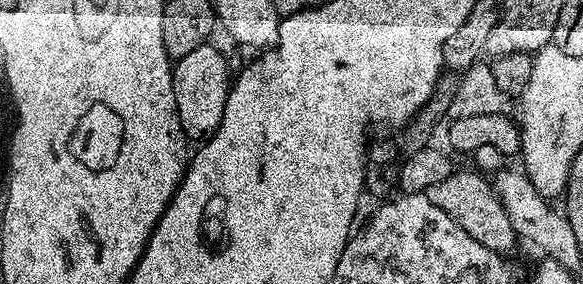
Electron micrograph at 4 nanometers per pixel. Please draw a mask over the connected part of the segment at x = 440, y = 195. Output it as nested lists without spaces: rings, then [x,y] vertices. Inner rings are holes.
[[[471,172],[450,173],[448,179],[442,180],[441,183],[432,183],[432,187],[426,189],[425,195],[432,199],[432,203],[436,203],[436,207],[440,207],[452,219],[456,219],[456,223],[464,227],[464,231],[468,231],[472,239],[476,239],[476,243],[484,243],[484,247],[492,251],[510,255],[514,249],[514,241],[516,242],[512,219],[508,219],[508,211],[495,195],[493,184],[482,173]]]

